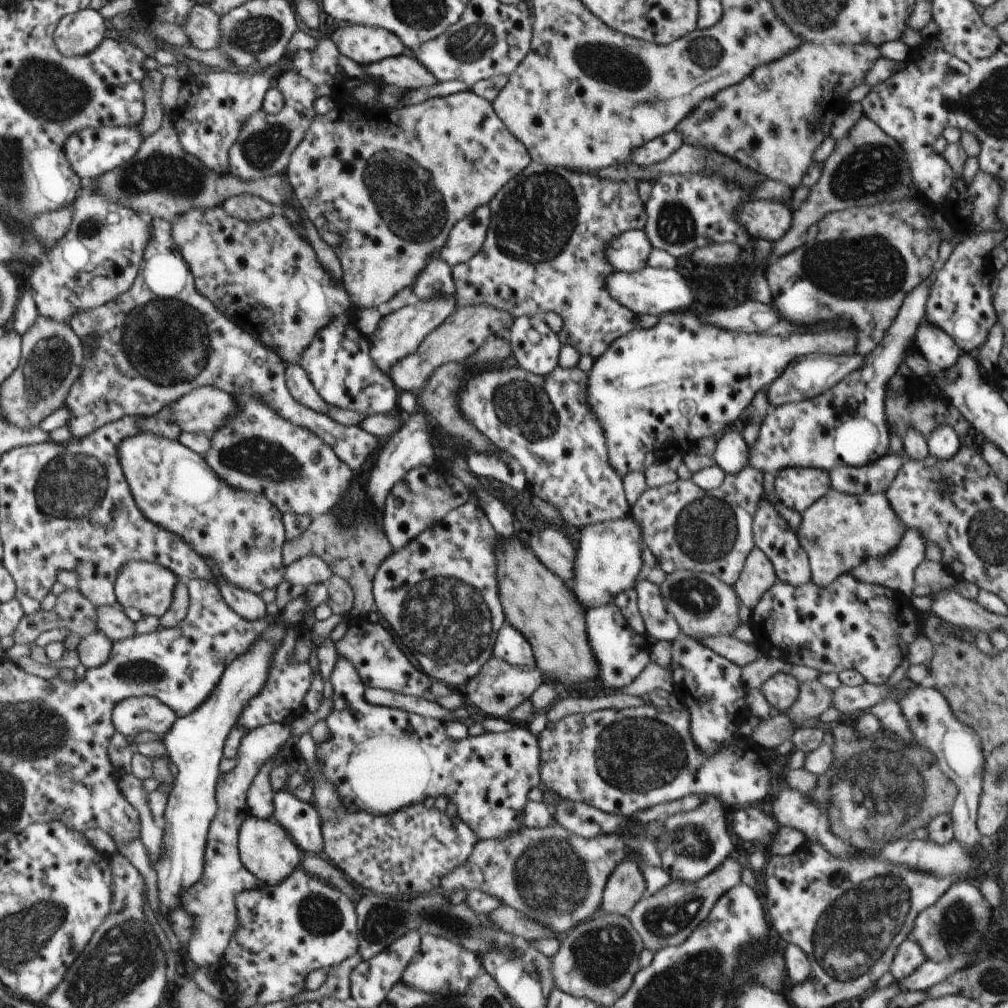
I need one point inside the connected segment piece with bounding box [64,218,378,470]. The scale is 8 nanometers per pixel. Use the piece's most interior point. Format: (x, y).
(157, 342)

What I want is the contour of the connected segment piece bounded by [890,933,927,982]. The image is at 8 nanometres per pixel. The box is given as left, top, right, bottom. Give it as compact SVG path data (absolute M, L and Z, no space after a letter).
M911 933L898 948L894 956L891 973L896 982L911 976L925 961L926 956Z

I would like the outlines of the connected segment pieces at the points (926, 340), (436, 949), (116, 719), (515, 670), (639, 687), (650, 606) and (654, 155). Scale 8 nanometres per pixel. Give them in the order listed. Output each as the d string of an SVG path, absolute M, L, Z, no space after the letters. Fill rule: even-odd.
M924 321L916 332L914 346L928 360L931 368L938 370L953 367L962 353L959 346L944 330Z
M424 934L421 936L420 950L402 974L401 982L431 995L454 996L455 993L464 992L470 982L484 972L482 969L480 956L476 956L476 952L466 950L446 938Z
M138 696L126 698L114 708L113 723L119 734L132 741L136 734L150 731L164 735L179 718L158 698Z
M497 657L490 658L480 672L460 689L461 694L469 698L479 713L483 712L493 719L509 719L509 714L526 698L531 698L534 691L544 682L543 674L537 668L528 666L512 666Z
M650 662L634 680L632 684L626 686L624 689L619 689L619 692L624 692L628 696L638 696L647 699L648 695L655 693L658 688L665 690L668 693L676 691L675 674L669 671L669 668L662 668L654 662Z
M638 580L634 584L634 590L646 625L646 636L656 641L674 641L681 634L681 629L676 618L666 610L659 586L648 580Z
M671 130L651 141L646 141L646 144L643 144L640 148L636 148L636 150L630 154L630 160L640 167L660 164L673 152L676 152L683 143L678 132Z

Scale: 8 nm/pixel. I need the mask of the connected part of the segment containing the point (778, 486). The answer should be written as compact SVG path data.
M783 468L776 473L775 493L789 509L802 513L831 489L829 471L817 468Z

